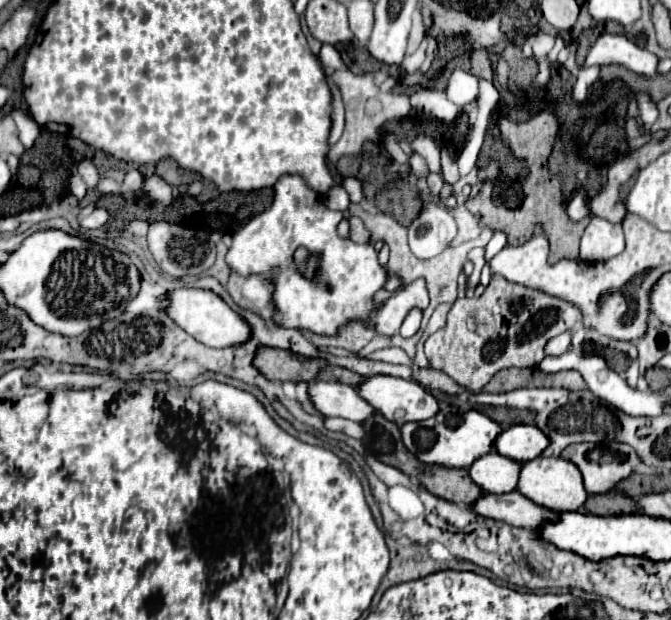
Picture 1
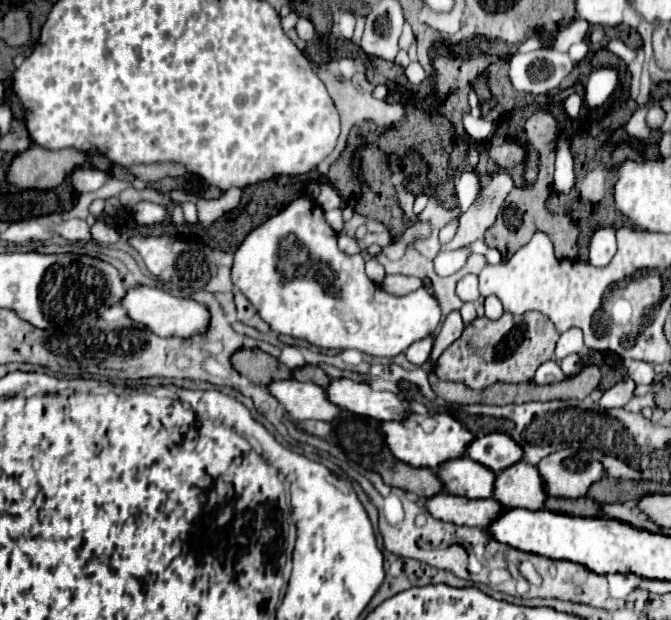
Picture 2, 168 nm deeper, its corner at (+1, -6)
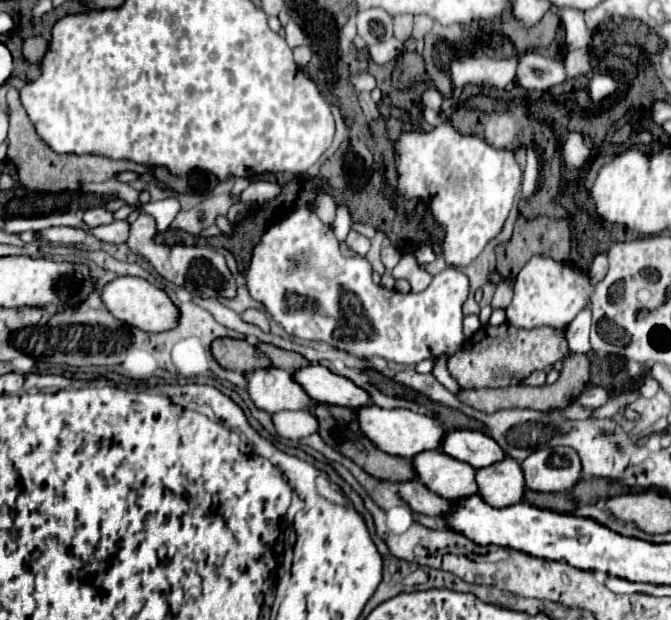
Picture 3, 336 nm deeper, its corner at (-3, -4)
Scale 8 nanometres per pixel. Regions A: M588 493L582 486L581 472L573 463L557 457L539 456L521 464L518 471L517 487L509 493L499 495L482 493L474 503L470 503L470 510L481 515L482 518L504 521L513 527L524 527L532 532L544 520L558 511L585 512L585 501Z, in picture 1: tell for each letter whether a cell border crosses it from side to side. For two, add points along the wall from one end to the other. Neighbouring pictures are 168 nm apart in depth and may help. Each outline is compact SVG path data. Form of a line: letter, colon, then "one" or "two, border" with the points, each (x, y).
A: two, border (515, 490), (532, 502), (545, 506), (551, 513)

